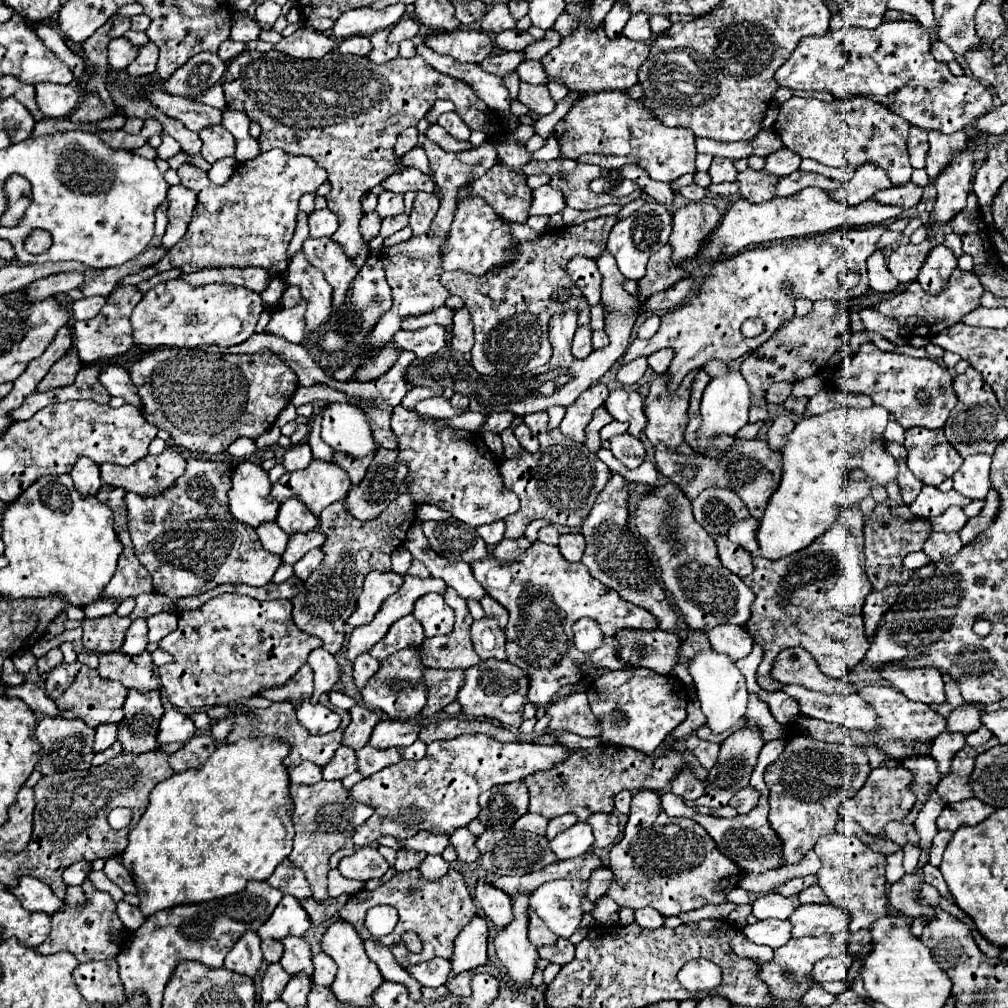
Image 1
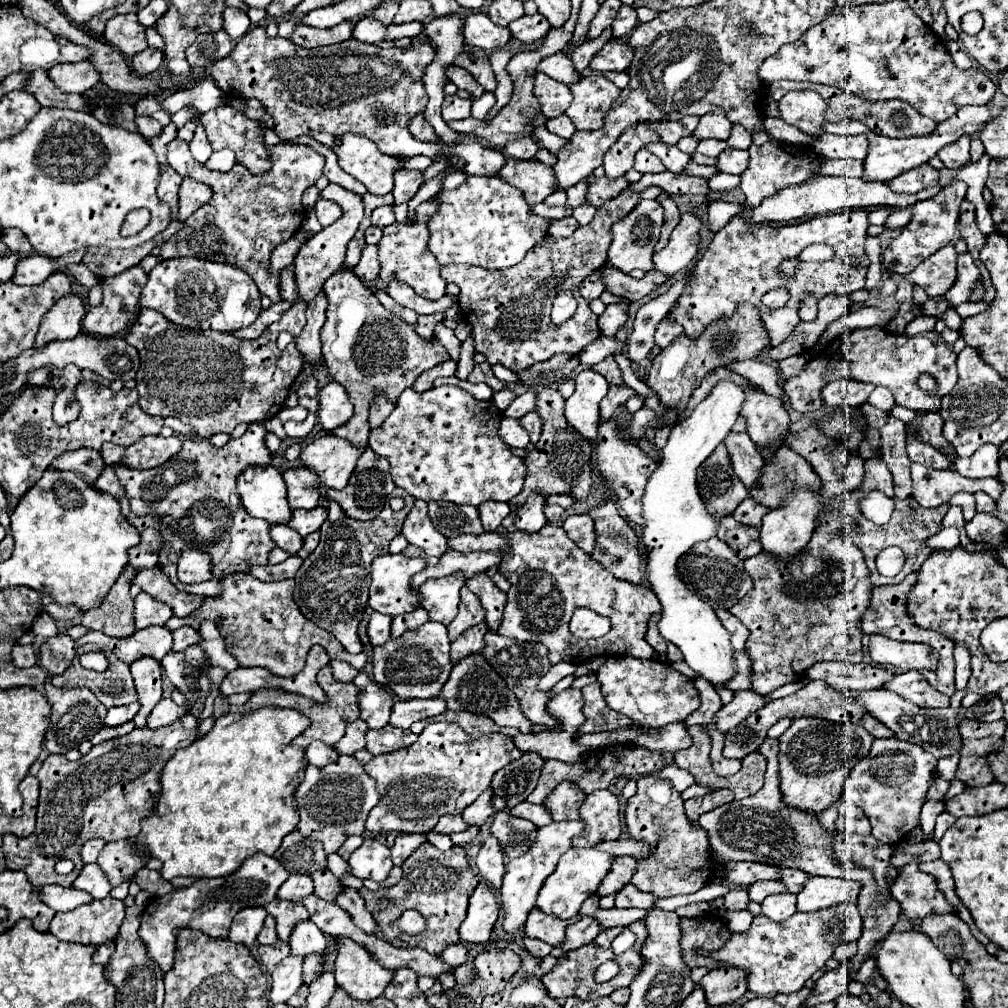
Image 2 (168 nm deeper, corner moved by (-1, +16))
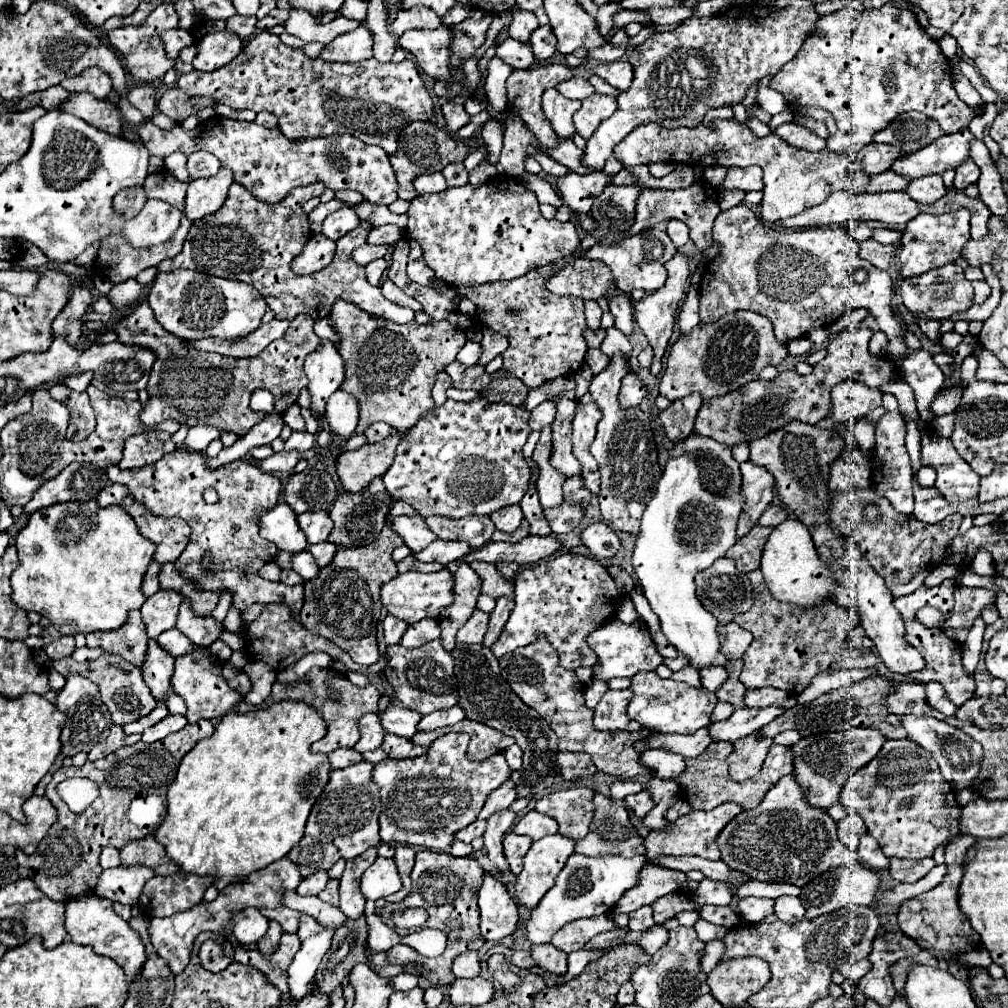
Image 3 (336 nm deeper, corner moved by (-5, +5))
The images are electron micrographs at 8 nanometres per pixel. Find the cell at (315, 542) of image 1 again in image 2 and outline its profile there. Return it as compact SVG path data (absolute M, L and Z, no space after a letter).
M317 506L311 510L293 510L287 526L291 526L301 536L307 536L307 534L319 530L321 524L325 522L325 518L327 518L327 510L323 506Z

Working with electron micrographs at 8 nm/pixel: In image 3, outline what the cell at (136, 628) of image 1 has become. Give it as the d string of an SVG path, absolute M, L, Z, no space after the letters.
M159 589L155 595L151 595L143 607L143 621L147 625L149 639L155 639L167 629L173 629L179 615L179 605L183 601L183 595L171 589Z

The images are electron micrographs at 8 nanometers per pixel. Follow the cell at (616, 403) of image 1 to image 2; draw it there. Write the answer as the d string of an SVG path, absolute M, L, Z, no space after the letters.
M607 356L603 362L595 364L593 370L599 372L599 374L603 374L609 384L617 384L617 386L619 386L619 384L625 384L625 382L623 382L623 376L621 376L621 370L619 370L619 366L617 366L617 362L615 362L613 356Z

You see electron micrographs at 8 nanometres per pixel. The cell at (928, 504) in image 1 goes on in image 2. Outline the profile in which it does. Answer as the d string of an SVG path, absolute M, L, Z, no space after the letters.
M921 464L911 466L911 476L913 476L913 498L923 506L923 508L935 508L939 504L945 504L955 492L977 492L983 490L987 492L993 500L999 498L999 480L997 478L981 478L981 480L971 480L965 476L959 476L957 472L949 470L933 470Z

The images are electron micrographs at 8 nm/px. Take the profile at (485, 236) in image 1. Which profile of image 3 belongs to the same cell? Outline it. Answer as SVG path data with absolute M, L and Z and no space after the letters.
M497 177L497 179L491 179L491 181L483 183L483 185L479 185L479 187L467 183L467 185L463 185L463 187L447 187L445 191L435 193L435 195L419 195L417 199L411 201L411 207L409 207L409 211L407 211L407 217L409 217L409 219L407 219L407 235L409 235L411 239L415 239L415 241L421 245L421 249L423 249L423 259L425 259L427 265L435 271L437 279L441 279L441 281L445 281L447 285L453 285L453 287L459 287L459 285L463 285L463 287L473 287L473 285L483 285L483 283L495 283L495 281L511 281L511 279L517 279L517 277L521 277L521 275L533 271L533 269L539 269L539 267L545 267L545 265L551 265L551 263L557 263L557 261L569 257L569 255L579 247L579 243L581 243L575 225L573 225L571 221L561 223L561 221L557 221L557 219L545 219L545 217L541 215L541 211L539 211L539 201L537 201L535 193L529 191L529 189L525 189L525 187L521 185L521 181L517 181L515 177Z

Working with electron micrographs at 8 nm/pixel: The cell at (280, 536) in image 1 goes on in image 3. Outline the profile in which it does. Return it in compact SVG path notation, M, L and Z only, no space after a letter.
M301 551L299 555L293 555L293 571L297 571L303 581L313 581L319 575L319 565L309 551Z

